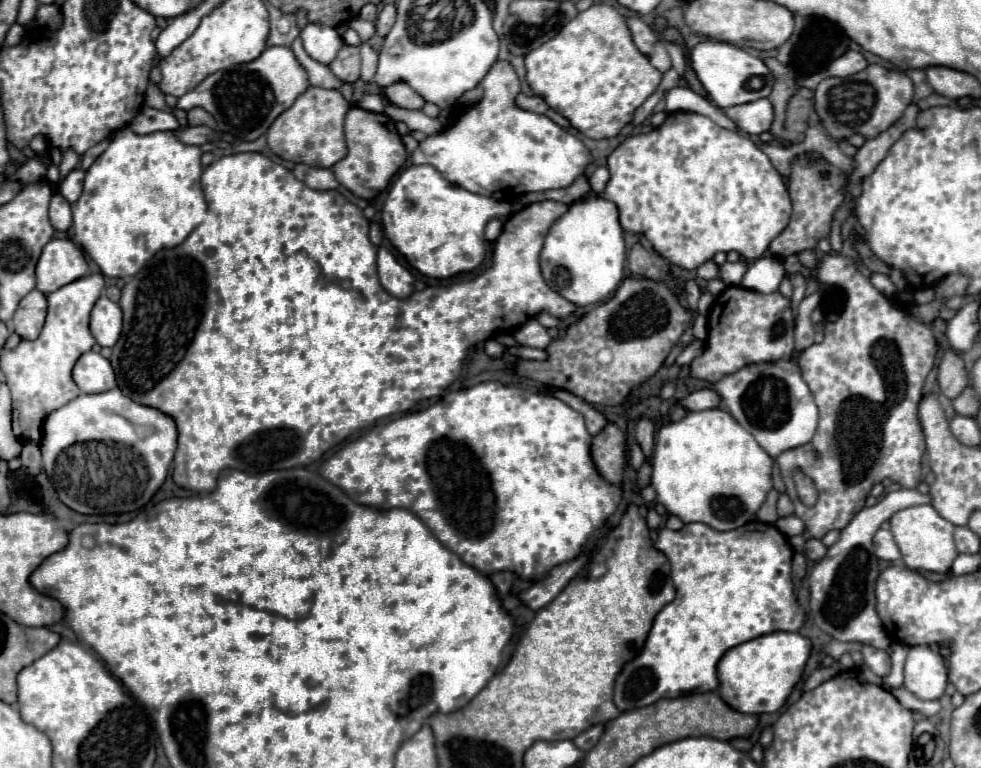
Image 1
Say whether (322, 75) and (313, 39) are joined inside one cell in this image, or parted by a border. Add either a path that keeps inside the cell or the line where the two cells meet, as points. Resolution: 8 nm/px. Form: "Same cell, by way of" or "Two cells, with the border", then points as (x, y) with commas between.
Two cells, with the border (299, 37), (302, 39), (304, 50), (306, 50), (308, 56), (310, 56), (312, 60), (316, 60), (316, 62), (320, 62), (320, 64), (329, 65)

